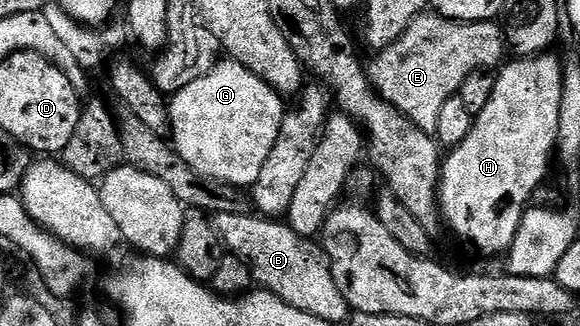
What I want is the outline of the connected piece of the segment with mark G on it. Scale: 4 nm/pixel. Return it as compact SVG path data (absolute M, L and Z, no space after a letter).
M218 62L199 81L191 81L168 100L171 142L179 157L199 174L233 187L252 188L275 137L279 137L279 125L283 125L287 110L281 103L282 96L243 65Z

